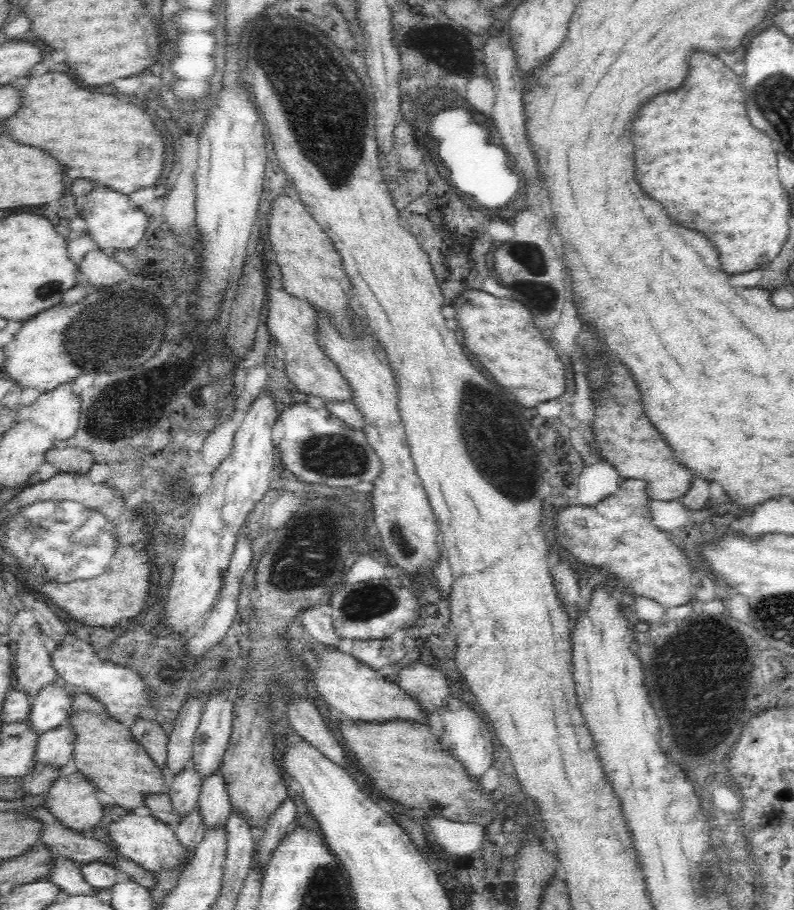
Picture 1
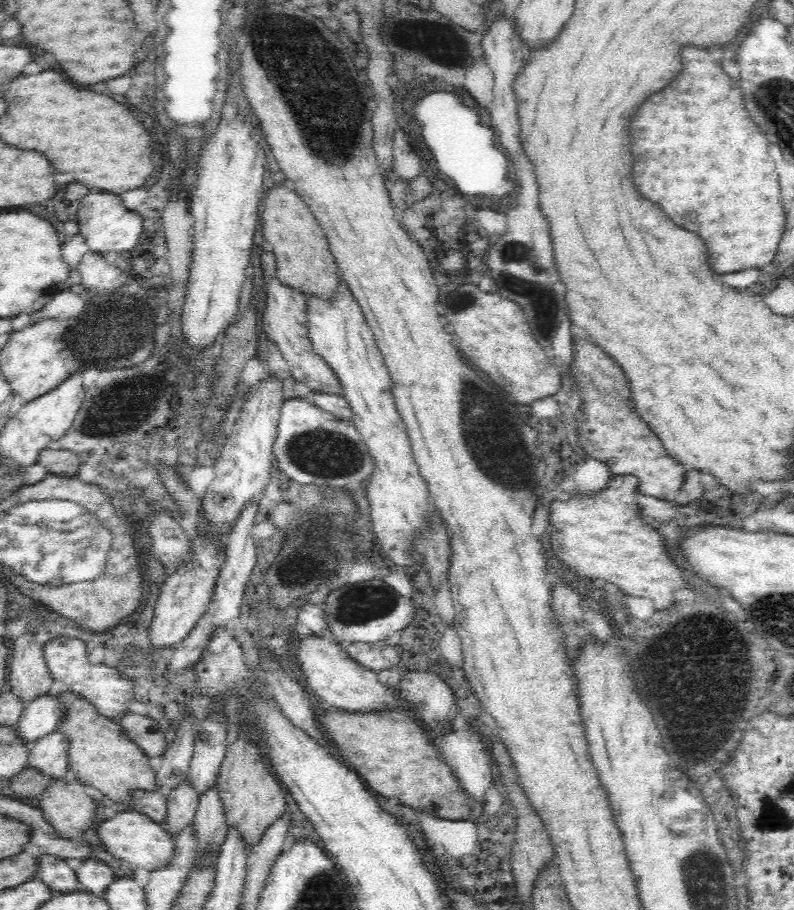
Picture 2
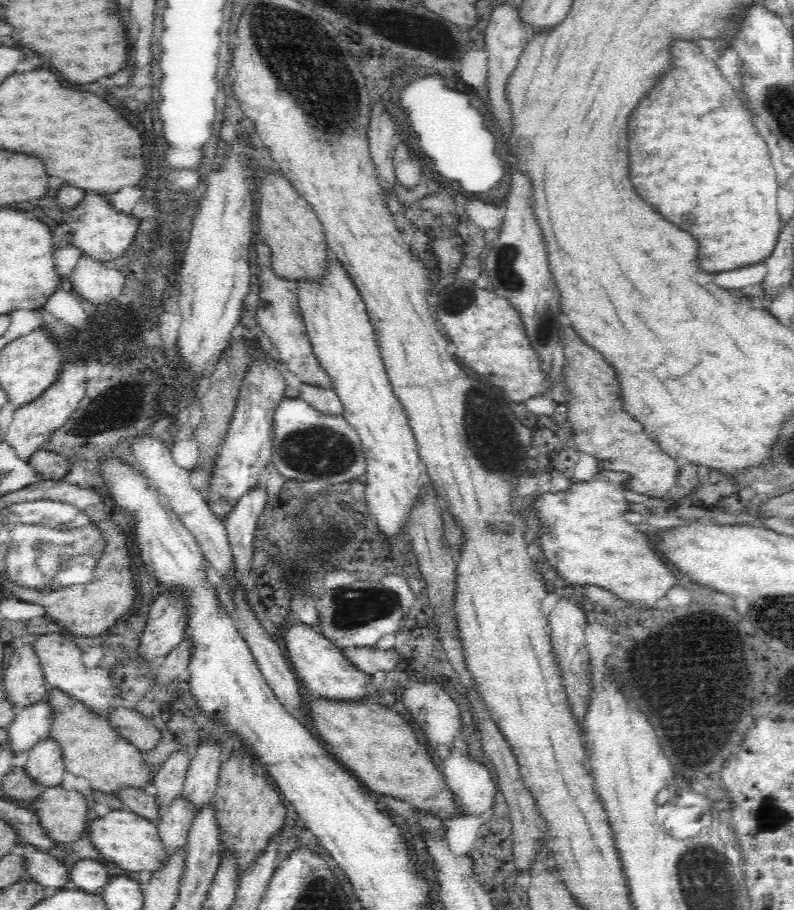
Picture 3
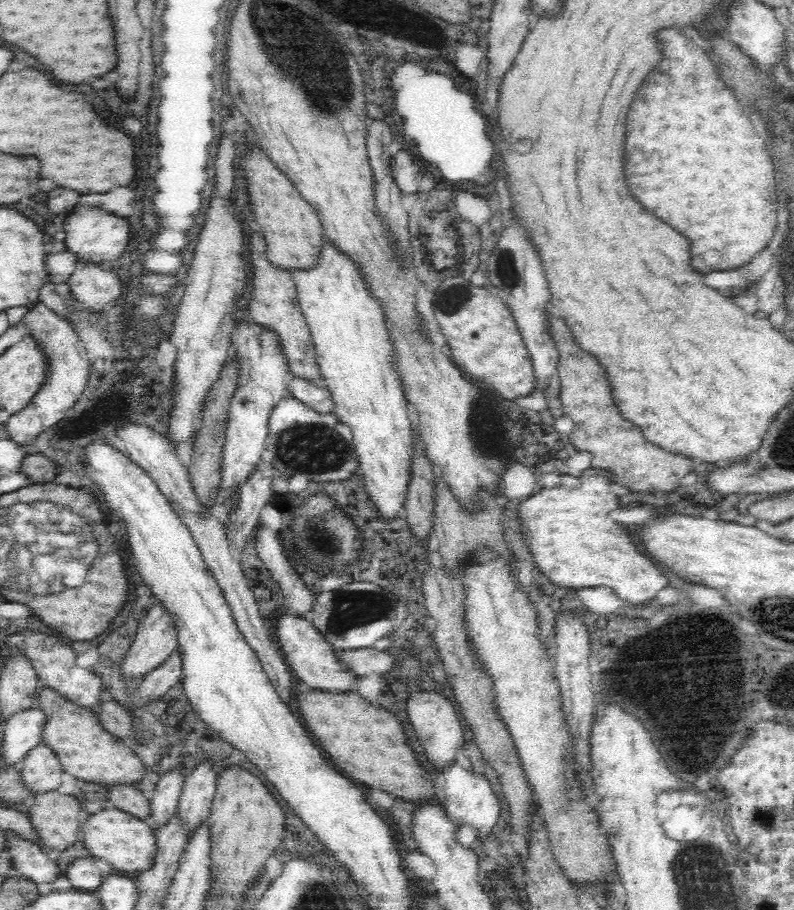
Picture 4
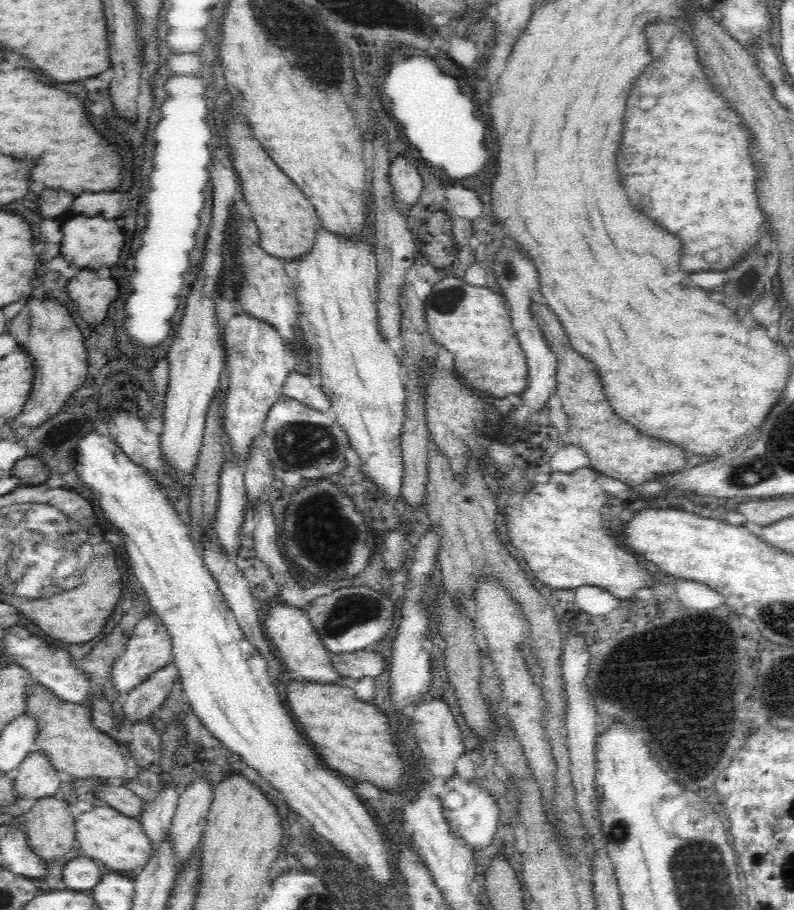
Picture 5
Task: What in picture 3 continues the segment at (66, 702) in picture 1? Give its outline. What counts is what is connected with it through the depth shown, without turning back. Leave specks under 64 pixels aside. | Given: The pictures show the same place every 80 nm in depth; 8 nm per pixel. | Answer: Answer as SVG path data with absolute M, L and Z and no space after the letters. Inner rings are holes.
M46 701L31 704L15 712L12 722L6 728L14 756L29 751L42 739L46 739L50 724L52 724L52 709Z

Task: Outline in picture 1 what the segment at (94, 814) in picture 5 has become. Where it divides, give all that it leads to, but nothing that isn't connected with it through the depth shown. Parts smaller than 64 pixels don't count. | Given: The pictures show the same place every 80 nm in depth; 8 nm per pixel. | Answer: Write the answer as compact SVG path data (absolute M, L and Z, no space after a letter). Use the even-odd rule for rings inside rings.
M130 812L122 816L108 826L108 838L118 856L134 861L144 871L150 871L153 874L176 869L184 854L184 849L176 838L172 827L159 822L151 815L137 816Z

